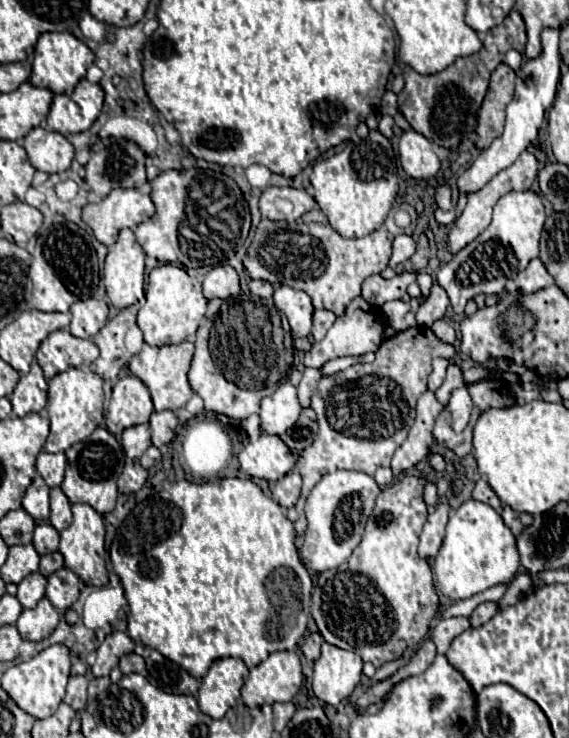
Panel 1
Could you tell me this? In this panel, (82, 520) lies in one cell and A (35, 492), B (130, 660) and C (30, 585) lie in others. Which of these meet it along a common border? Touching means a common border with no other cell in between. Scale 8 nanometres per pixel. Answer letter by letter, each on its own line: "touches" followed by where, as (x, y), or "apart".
A: apart
B: apart
C: apart

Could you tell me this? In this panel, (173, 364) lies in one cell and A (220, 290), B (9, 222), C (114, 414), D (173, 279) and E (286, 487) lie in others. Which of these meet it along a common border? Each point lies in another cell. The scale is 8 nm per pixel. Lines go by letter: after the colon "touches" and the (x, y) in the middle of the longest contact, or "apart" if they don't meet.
A: apart
B: apart
C: touches (146, 387)
D: touches (163, 345)
E: apart

